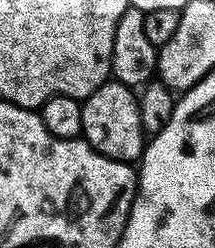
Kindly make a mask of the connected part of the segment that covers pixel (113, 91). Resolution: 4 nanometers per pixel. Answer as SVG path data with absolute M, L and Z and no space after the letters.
M107 81L100 85L82 104L81 138L91 143L98 152L109 159L133 164L141 160L144 150L144 132L140 121L140 105L135 88L126 87L117 81Z

